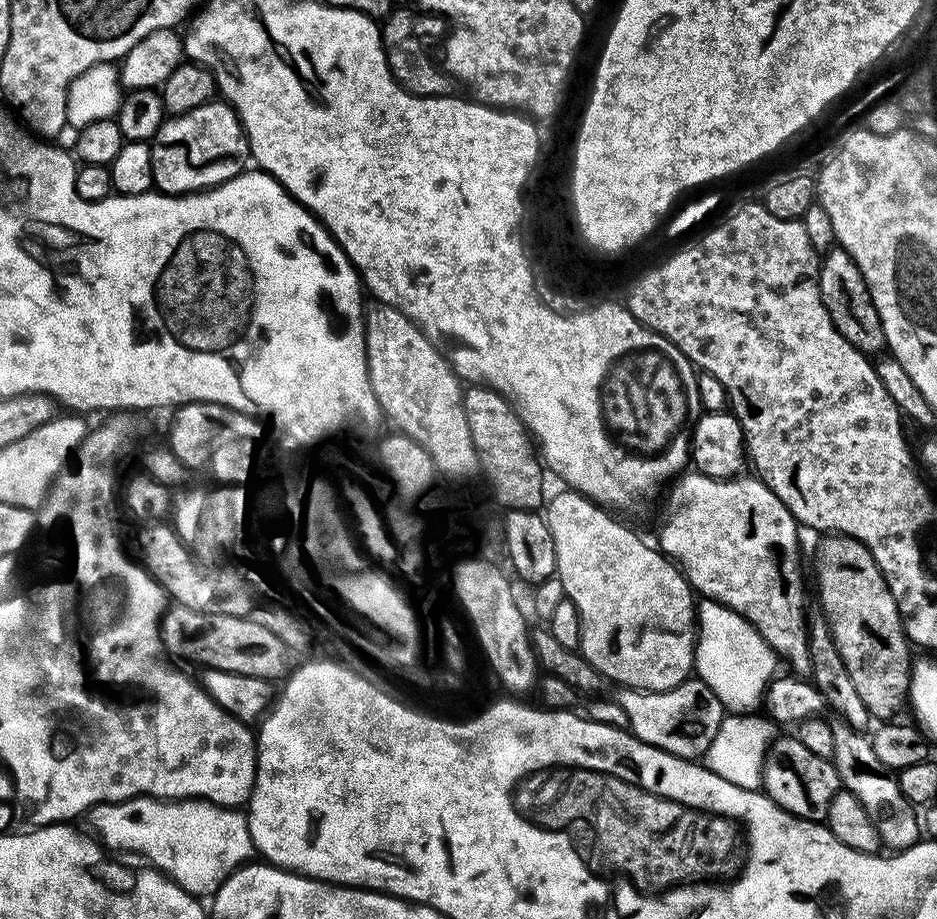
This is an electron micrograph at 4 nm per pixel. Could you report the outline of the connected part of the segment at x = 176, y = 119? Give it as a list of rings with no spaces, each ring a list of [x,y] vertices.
[[[213,98],[207,104],[198,106],[181,116],[168,116],[163,126],[152,137],[152,183],[159,191],[169,196],[187,196],[190,192],[202,192],[217,188],[239,176],[250,164],[248,135],[236,117],[232,105],[220,98]]]

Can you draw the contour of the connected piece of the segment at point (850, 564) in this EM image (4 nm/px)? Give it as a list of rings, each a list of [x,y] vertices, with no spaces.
[[[826,534],[820,539],[822,540],[817,544],[814,554],[818,605],[825,614],[829,632],[842,658],[844,668],[870,716],[880,722],[891,721],[907,703],[912,665],[910,641],[905,634],[897,603],[889,590],[885,576],[881,574],[881,568],[874,562],[873,555],[864,543],[858,542],[852,536],[839,534]]]

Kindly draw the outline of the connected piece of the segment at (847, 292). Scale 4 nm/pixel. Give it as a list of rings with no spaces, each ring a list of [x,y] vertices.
[[[836,246],[823,257],[820,267],[820,293],[830,310],[838,334],[846,338],[859,352],[877,354],[885,351],[884,331],[877,308],[873,304],[865,279],[847,251]]]

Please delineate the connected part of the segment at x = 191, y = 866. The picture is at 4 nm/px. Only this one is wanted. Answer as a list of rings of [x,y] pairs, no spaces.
[[[135,796],[134,799],[122,800],[119,804],[98,804],[87,813],[86,820],[92,823],[97,832],[95,835],[105,849],[122,847],[141,852],[151,867],[163,872],[179,888],[197,898],[211,897],[224,885],[224,880],[230,873],[249,863],[254,856],[247,815],[234,808],[219,808],[217,804],[199,798],[158,801],[151,796]]]

